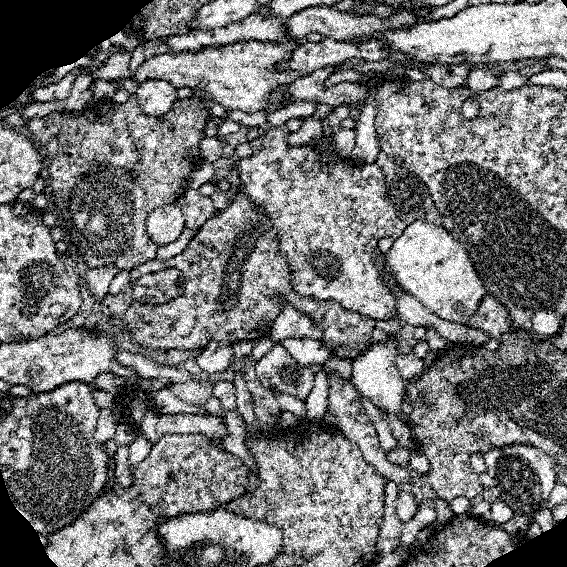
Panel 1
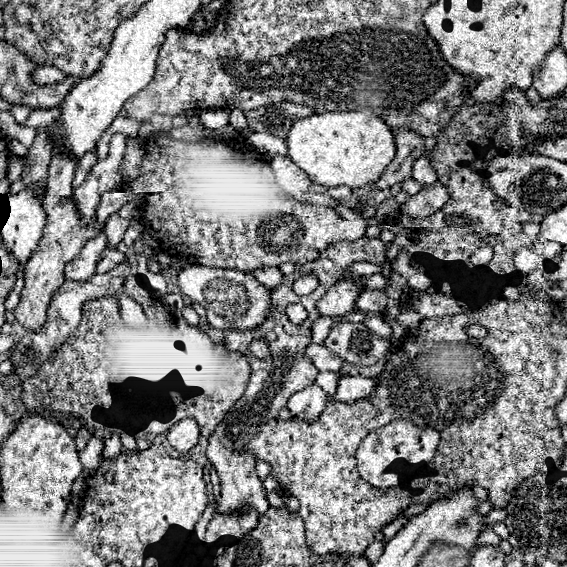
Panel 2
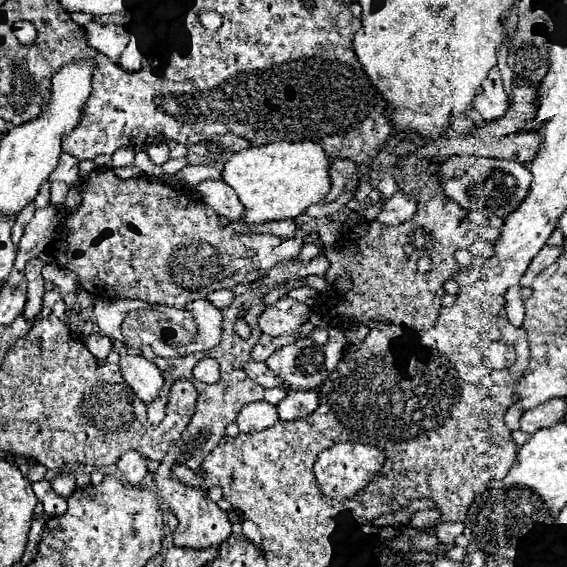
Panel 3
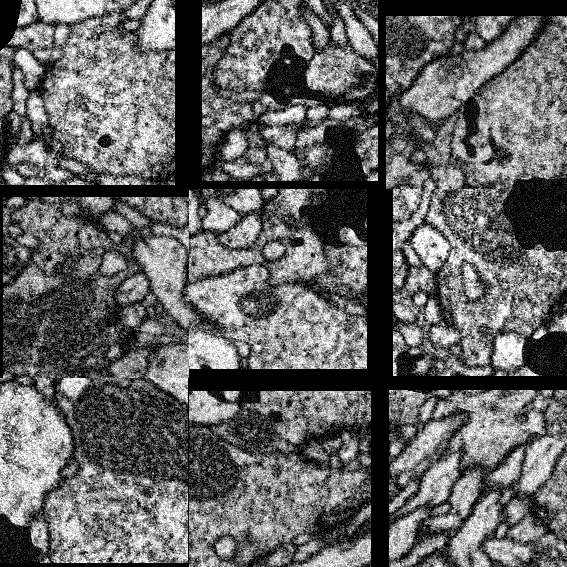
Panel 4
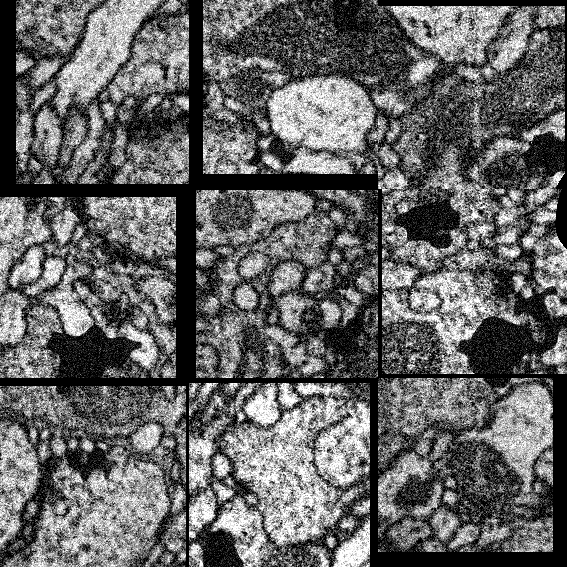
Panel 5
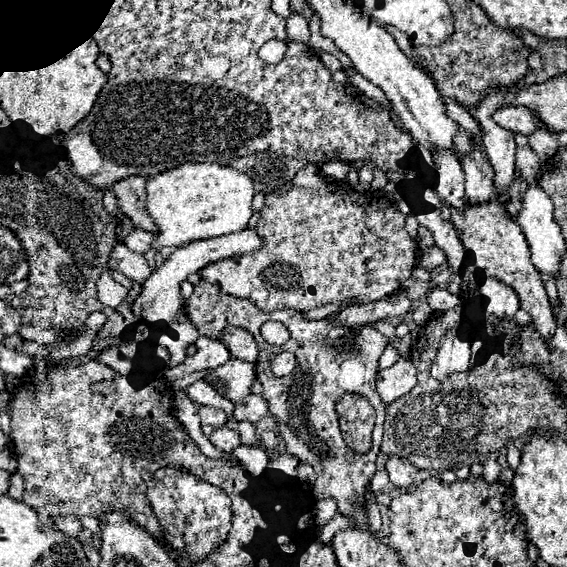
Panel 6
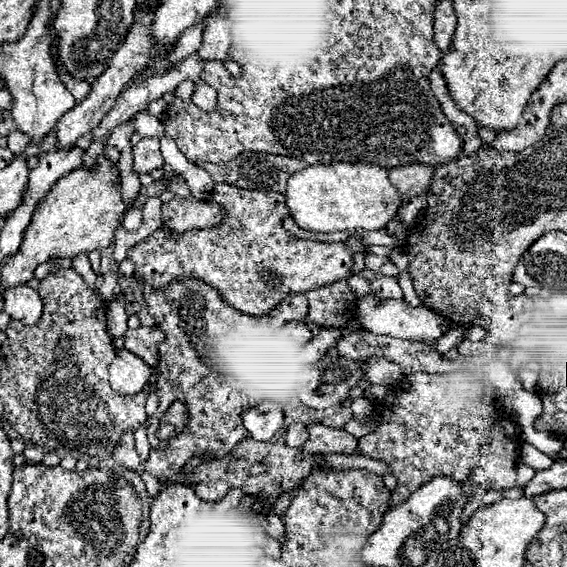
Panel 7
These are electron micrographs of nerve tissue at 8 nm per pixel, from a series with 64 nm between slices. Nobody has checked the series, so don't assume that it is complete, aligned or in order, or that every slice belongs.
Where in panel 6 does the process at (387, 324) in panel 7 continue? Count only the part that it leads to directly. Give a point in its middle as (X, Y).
(159, 300)

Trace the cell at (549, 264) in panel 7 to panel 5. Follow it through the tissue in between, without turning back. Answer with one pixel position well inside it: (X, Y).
(509, 168)

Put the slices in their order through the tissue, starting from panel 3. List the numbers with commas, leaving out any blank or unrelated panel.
3, 2, 5, 6, 4, 1, 7

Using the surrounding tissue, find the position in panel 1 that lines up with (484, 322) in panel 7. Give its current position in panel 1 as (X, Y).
(434, 463)

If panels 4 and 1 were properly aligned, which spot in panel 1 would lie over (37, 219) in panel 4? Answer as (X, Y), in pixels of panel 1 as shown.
(456, 474)

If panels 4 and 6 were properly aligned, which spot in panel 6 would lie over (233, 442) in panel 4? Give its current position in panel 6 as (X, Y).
(251, 155)

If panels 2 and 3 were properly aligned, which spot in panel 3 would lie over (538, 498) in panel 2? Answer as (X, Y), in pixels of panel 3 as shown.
(493, 503)

